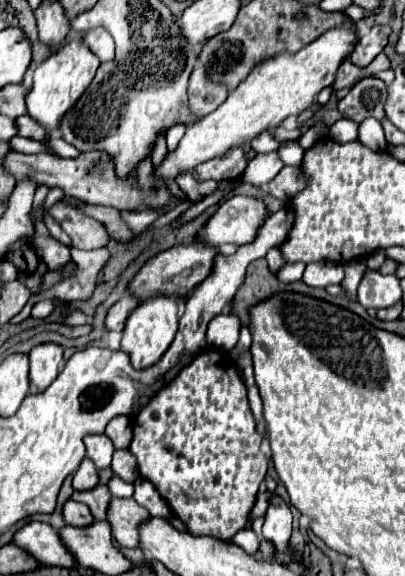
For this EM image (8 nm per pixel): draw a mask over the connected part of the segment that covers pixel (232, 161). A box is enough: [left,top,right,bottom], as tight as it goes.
[196,149,246,181]

